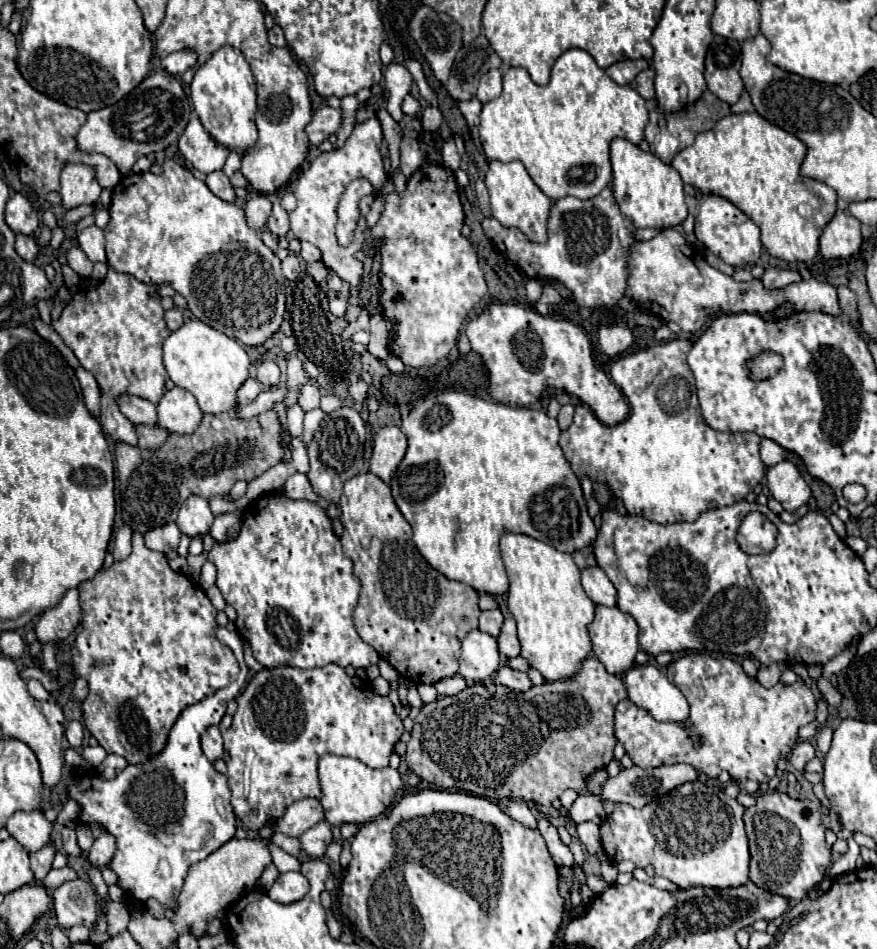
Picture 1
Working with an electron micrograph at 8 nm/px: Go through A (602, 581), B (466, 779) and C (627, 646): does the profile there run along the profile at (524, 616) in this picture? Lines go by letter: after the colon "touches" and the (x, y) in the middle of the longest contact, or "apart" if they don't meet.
A: touches (585, 591)
B: touches (574, 675)
C: touches (588, 631)

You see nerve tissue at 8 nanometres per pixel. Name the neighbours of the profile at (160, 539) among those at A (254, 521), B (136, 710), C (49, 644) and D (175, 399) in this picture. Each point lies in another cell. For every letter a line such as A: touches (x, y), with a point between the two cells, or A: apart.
A: apart
B: touches (149, 547)
C: apart
D: apart

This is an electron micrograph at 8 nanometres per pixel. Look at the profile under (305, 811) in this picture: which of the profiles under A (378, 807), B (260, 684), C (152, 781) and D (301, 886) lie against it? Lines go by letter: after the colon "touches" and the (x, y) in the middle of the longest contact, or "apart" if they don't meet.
A: touches (321, 807)
B: touches (291, 803)
C: apart
D: apart

